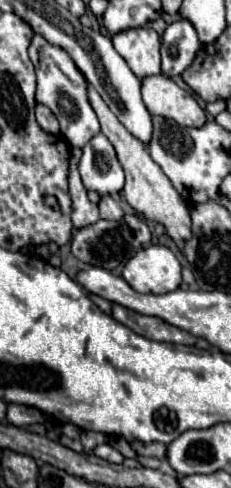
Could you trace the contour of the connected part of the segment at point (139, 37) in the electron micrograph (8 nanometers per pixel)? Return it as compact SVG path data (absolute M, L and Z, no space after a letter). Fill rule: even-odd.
M139 27L115 33L113 47L139 79L161 73L159 35L153 29Z

